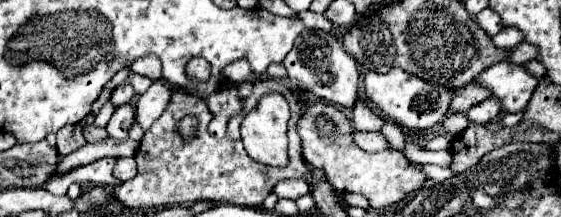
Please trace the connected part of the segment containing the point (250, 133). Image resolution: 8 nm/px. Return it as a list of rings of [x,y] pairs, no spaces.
[[[269,91],[267,95],[263,95],[257,107],[251,113],[247,113],[241,123],[241,139],[249,157],[263,165],[285,167],[289,162],[287,121],[289,121],[289,105],[283,99],[283,95],[277,91]]]

